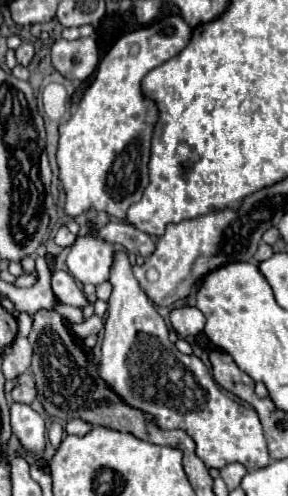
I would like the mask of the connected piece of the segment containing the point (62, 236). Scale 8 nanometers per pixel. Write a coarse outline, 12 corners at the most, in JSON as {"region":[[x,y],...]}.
{"region":[[66,226],[58,230],[56,244],[68,248],[76,236],[70,234]]}

